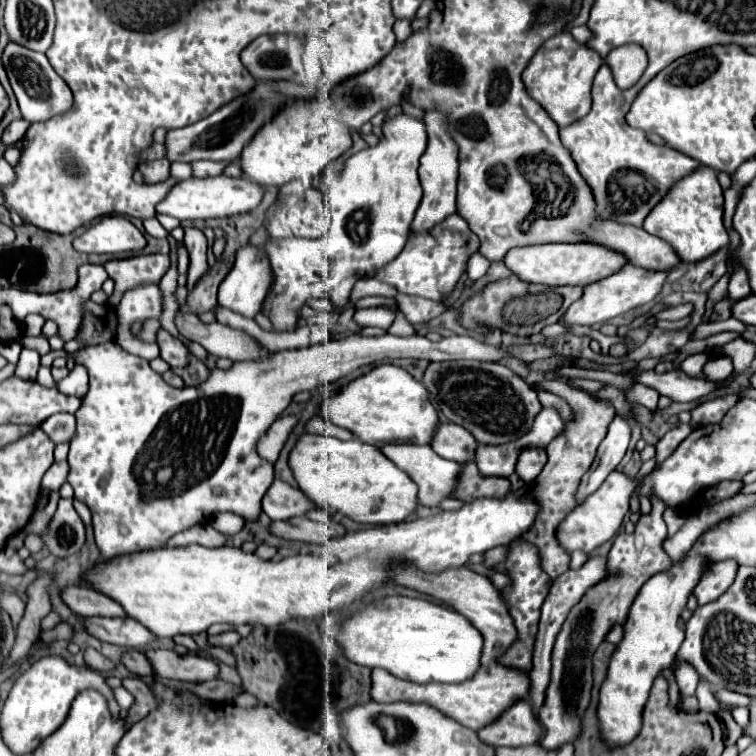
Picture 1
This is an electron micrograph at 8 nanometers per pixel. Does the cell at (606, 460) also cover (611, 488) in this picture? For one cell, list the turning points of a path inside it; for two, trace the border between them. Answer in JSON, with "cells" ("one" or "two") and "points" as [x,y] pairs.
{"cells":"two","points":[[578,504],[582,504],[587,499],[587,496],[598,490],[599,486],[607,479],[607,476],[619,468]]}

